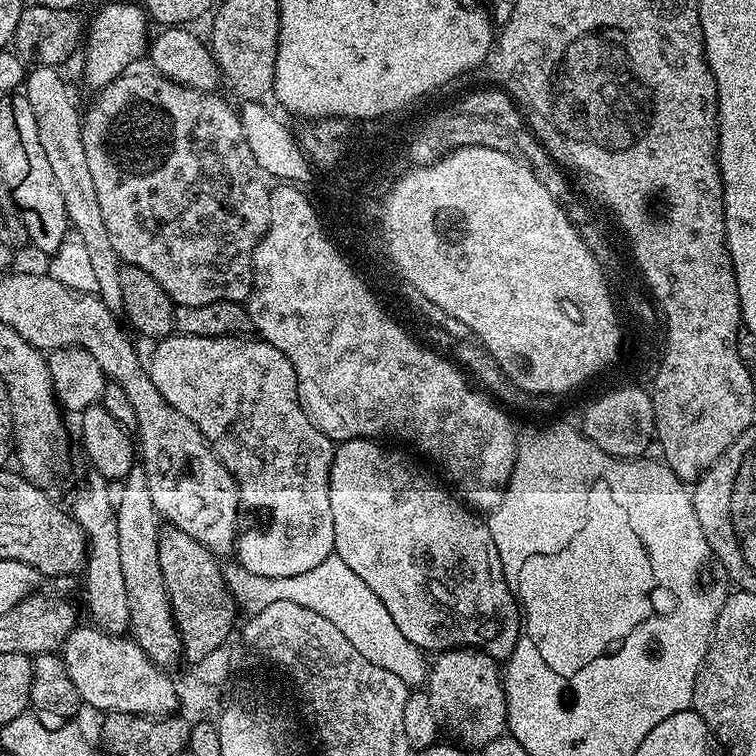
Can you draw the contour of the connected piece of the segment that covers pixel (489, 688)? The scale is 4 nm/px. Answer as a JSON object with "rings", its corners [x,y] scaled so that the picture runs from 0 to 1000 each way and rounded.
{"rings":[[[598,858],[593,862],[583,864],[575,873],[573,881],[570,877],[565,897],[563,914],[569,923],[569,934],[573,935],[575,952],[583,960],[583,964],[594,974],[604,985],[616,992],[634,992],[640,989],[653,976],[668,970],[671,962],[671,939],[668,934],[668,918],[661,893],[661,884],[657,874],[648,868],[643,873],[643,897],[630,894],[627,889],[638,889],[635,881],[640,881],[638,870],[640,862],[634,858]]]}

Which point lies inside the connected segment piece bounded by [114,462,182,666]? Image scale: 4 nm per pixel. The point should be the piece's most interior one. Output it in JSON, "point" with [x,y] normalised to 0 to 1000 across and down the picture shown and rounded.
{"point":[201,825]}

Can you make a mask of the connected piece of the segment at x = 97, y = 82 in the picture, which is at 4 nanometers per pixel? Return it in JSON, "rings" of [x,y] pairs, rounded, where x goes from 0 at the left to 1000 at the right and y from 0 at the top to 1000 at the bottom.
{"rings":[[[184,4],[143,5],[128,13],[122,28],[115,28],[114,57],[108,70],[111,69],[111,106],[122,119],[139,116],[157,101],[165,99],[179,86],[175,83],[197,67],[196,34],[198,36],[198,26]]]}

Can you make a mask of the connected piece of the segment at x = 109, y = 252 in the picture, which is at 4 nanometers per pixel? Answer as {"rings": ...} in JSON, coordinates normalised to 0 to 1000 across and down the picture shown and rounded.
{"rings":[[[50,85],[36,91],[29,112],[29,126],[34,135],[40,135],[40,146],[45,146],[45,161],[50,165],[50,188],[56,188],[56,198],[61,202],[61,210],[66,214],[66,225],[71,229],[71,235],[77,239],[77,251],[82,255],[82,269],[87,272],[90,295],[110,316],[119,340],[119,348],[130,372],[127,390],[136,403],[151,417],[160,417],[161,405],[161,373],[160,348],[151,324],[146,320],[146,308],[140,304],[140,292],[135,290],[135,276],[130,272],[130,257],[124,257],[124,246],[119,235],[119,225],[114,220],[114,204],[106,192],[107,155],[101,153],[95,144],[95,122],[85,112],[85,106],[79,102],[81,91],[66,85]]]}

